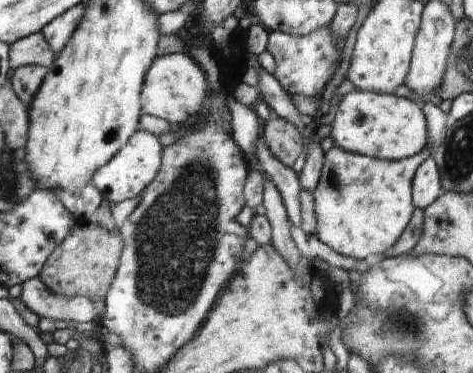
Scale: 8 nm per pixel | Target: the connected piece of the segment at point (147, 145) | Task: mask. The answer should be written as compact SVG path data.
M141 129L133 135L132 141L111 163L101 167L94 177L93 184L101 191L104 198L115 204L127 201L127 199L135 199L156 181L164 166L165 148L159 138L149 131Z

